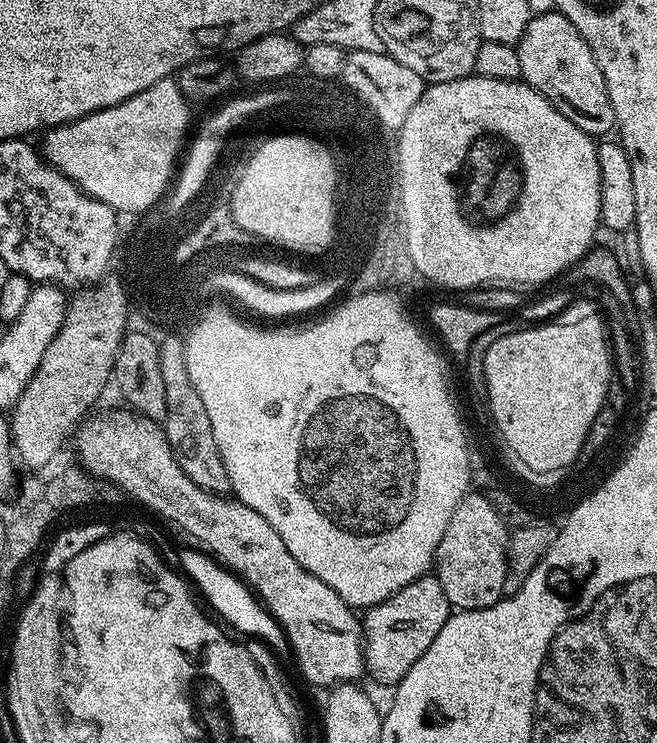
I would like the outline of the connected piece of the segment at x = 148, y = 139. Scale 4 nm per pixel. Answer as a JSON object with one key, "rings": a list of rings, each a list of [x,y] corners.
{"rings":[[[175,79],[159,80],[154,82],[154,86],[134,94],[134,98],[126,98],[126,102],[118,106],[98,110],[69,124],[61,124],[59,128],[47,129],[42,136],[42,155],[63,176],[73,180],[86,195],[98,198],[98,202],[106,202],[106,206],[115,208],[117,213],[144,214],[164,195],[161,191],[164,180],[177,167],[176,155],[188,132],[188,108],[190,102],[182,94]]]}

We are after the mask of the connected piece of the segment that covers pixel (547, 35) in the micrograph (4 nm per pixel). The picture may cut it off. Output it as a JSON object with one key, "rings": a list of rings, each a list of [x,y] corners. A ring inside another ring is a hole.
{"rings":[[[555,10],[533,15],[515,49],[524,83],[551,100],[561,114],[578,126],[578,130],[593,138],[604,138],[600,136],[615,129],[614,106],[610,106],[602,70],[586,38],[578,34],[570,18]]]}

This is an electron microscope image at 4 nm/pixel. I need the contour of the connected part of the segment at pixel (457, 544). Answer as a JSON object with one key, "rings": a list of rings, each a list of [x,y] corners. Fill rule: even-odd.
{"rings":[[[465,496],[464,501],[454,510],[446,526],[446,534],[442,534],[442,542],[438,542],[434,561],[434,575],[453,609],[478,610],[494,606],[504,596],[504,585],[501,583],[504,573],[503,546],[504,531],[501,531],[500,522],[488,504],[484,500]]]}

